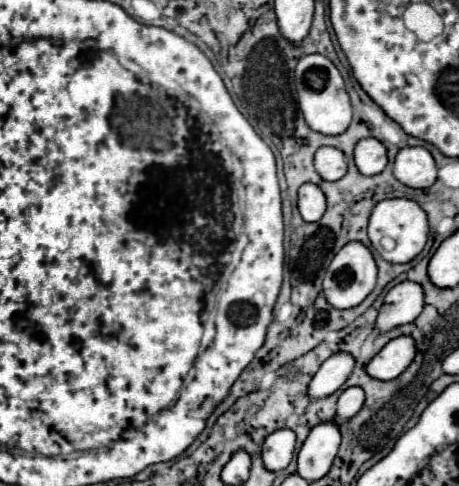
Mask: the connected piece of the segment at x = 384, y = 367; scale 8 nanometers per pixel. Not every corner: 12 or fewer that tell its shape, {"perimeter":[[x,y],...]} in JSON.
{"perimeter":[[410,337],[390,341],[370,363],[368,375],[392,381],[416,355]]}

